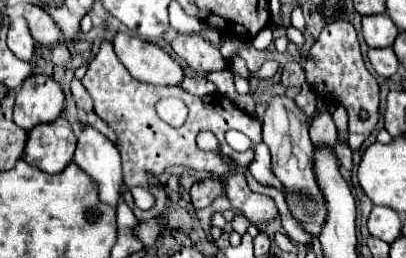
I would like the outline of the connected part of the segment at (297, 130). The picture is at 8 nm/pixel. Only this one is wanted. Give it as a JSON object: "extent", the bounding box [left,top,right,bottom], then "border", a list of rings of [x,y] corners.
{"extent":[262,96,326,238],"border":[[[274,96],[264,114],[262,136],[264,144],[270,148],[272,154],[272,172],[284,186],[284,198],[288,206],[294,206],[294,218],[312,238],[318,238],[326,222],[326,200],[314,174],[314,154],[308,136],[308,126],[308,116],[294,100],[286,96]]]}

